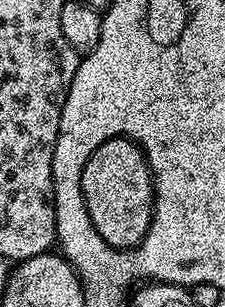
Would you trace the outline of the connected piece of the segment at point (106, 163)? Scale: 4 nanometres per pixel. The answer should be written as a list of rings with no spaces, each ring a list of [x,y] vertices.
[[[121,136],[105,141],[83,167],[80,187],[88,215],[108,244],[132,250],[145,239],[153,219],[153,177],[145,152],[133,140]]]

